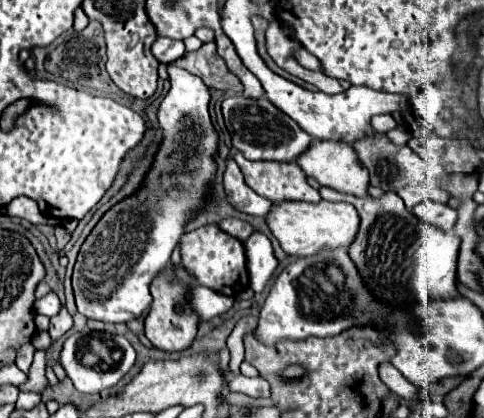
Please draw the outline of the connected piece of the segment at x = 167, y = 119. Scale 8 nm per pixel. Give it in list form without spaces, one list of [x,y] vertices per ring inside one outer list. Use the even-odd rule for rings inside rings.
[[[169,65],[169,81],[171,87],[157,111],[157,121],[159,129],[163,131],[163,139],[159,143],[159,151],[153,159],[151,169],[147,171],[141,187],[133,195],[121,199],[99,219],[99,223],[87,235],[77,253],[71,285],[79,313],[89,319],[97,319],[103,323],[129,323],[133,319],[139,319],[143,311],[147,311],[151,305],[149,285],[165,269],[165,265],[169,265],[169,257],[181,233],[185,231],[185,225],[201,209],[215,201],[213,181],[217,175],[215,153],[219,147],[219,137],[209,117],[209,87],[197,75],[177,65]]]

